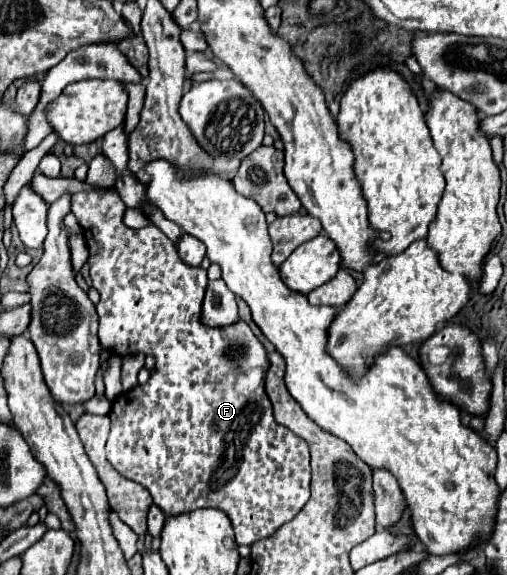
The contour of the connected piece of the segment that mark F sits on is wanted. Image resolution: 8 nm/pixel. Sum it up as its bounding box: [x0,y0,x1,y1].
[72,189,310,545]

